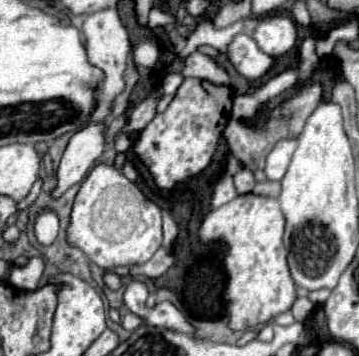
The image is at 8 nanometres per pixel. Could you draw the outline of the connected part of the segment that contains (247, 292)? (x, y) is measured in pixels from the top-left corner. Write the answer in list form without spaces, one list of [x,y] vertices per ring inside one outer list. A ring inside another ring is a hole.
[[[239,195],[233,201],[221,205],[219,209],[213,209],[205,215],[199,237],[203,243],[209,241],[225,241],[227,243],[227,255],[225,255],[225,269],[229,275],[229,283],[225,289],[225,301],[227,301],[227,313],[229,313],[229,327],[235,331],[243,331],[245,327],[257,327],[263,323],[269,323],[273,317],[277,317],[283,311],[289,311],[295,301],[295,283],[289,275],[287,267],[287,251],[283,247],[283,227],[285,219],[279,209],[279,201],[273,197],[261,197],[261,195]]]

